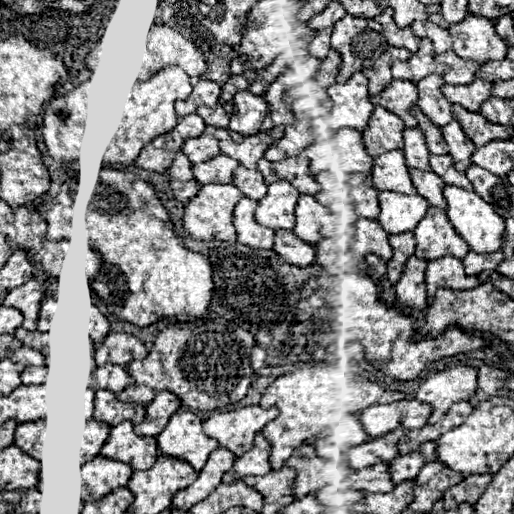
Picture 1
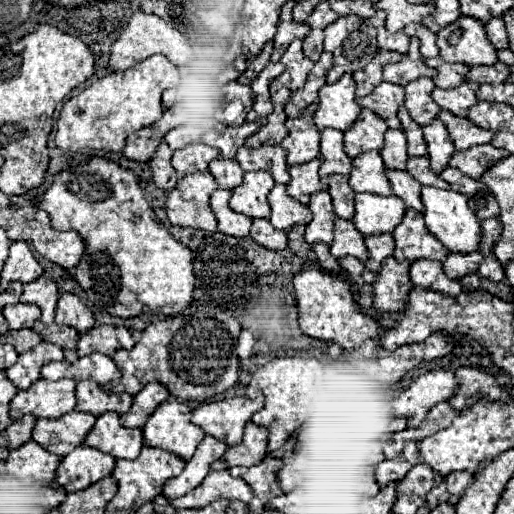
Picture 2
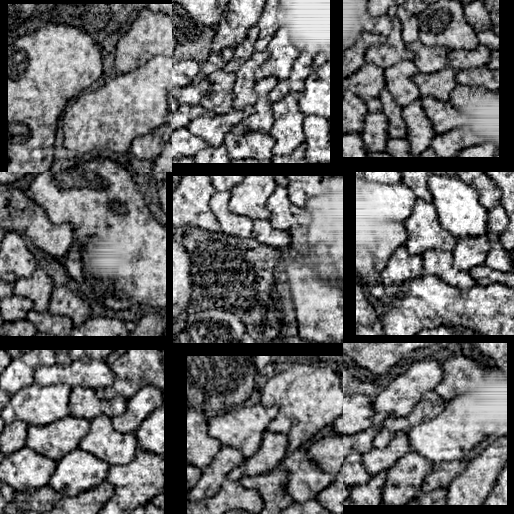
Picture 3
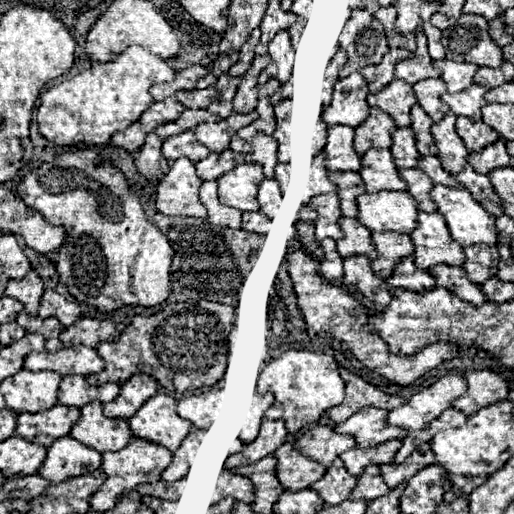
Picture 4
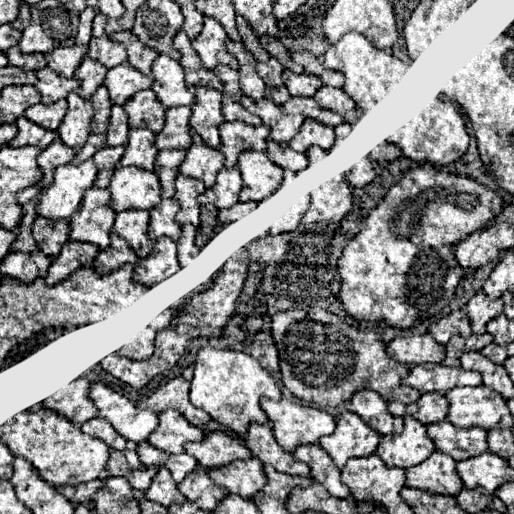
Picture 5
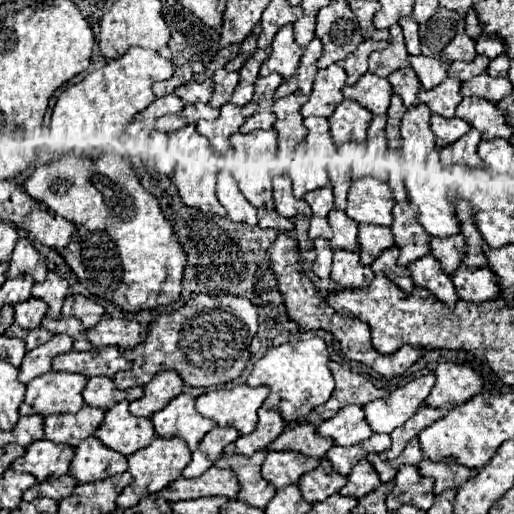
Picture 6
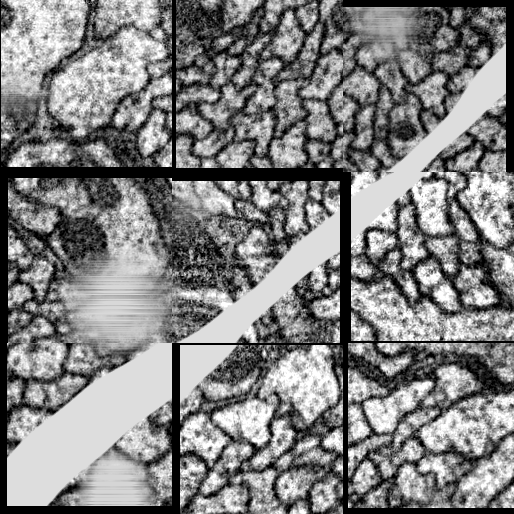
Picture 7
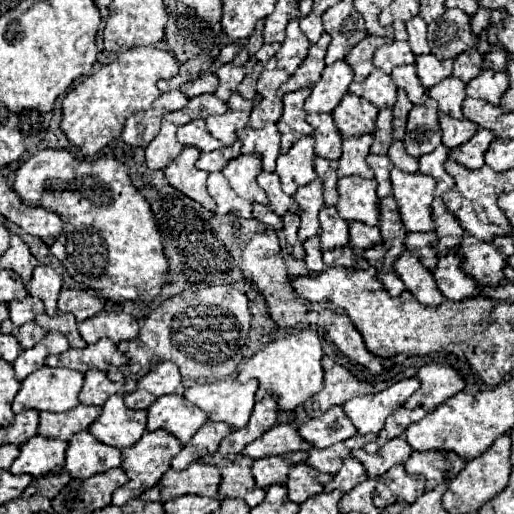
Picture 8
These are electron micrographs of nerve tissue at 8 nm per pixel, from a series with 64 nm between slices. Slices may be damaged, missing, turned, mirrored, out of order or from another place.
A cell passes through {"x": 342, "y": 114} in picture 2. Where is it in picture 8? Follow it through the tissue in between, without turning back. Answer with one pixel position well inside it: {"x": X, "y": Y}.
{"x": 334, "y": 86}

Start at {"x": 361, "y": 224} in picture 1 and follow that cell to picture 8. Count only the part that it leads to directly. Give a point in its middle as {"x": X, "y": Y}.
{"x": 335, "y": 232}

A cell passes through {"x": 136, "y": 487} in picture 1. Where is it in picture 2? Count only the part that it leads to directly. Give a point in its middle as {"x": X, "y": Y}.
{"x": 139, "y": 481}

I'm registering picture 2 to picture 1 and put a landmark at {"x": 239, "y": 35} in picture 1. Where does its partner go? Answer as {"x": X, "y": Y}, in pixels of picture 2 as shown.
{"x": 233, "y": 28}

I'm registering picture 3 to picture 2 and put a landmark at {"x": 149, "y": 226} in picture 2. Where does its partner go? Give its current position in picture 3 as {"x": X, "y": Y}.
{"x": 143, "y": 219}

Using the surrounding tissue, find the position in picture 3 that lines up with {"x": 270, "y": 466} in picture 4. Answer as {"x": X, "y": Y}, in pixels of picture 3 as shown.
{"x": 273, "y": 476}

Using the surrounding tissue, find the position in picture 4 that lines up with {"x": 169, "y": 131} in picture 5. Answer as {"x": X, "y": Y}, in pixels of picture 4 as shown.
{"x": 346, "y": 148}

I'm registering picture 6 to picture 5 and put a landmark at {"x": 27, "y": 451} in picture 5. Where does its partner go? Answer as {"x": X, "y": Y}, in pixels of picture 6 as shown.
{"x": 505, "y": 436}

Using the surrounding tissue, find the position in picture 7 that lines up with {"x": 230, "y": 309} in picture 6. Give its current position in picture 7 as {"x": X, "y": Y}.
{"x": 209, "y": 305}

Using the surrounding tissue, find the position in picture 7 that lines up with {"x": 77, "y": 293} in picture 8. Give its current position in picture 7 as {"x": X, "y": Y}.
{"x": 68, "y": 281}

